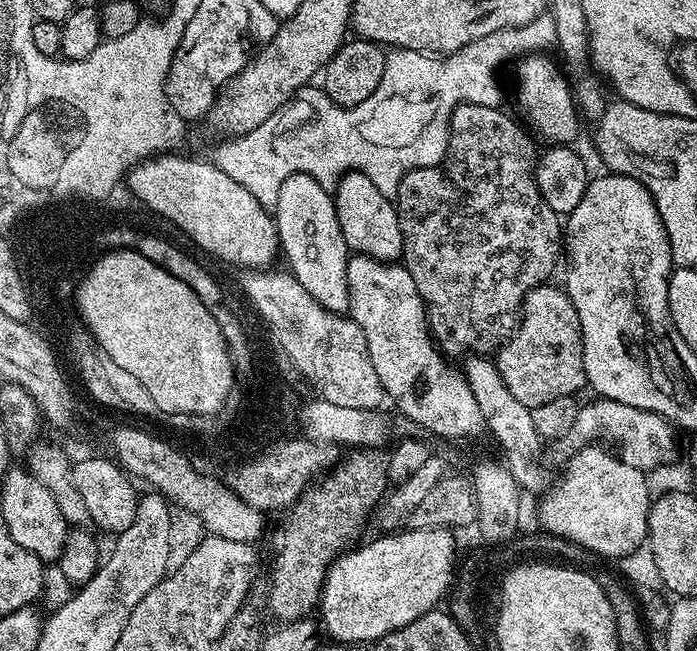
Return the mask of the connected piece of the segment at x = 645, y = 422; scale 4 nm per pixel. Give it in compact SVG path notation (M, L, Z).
M596 398L593 401L593 404L588 404L585 408L583 405L577 411L574 426L562 441L563 447L575 450L595 445L597 442L616 444L612 446L620 459L645 474L651 473L651 468L660 468L663 464L671 462L672 451L676 448L677 433L664 416L654 414L650 410L638 410L638 406L630 406L626 402L614 402L603 398Z

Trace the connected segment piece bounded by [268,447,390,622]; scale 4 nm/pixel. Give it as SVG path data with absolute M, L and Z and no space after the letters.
M357 447L348 453L335 468L308 487L287 513L284 541L268 584L268 608L280 622L303 620L311 608L313 611L319 605L320 591L332 561L340 559L361 539L360 527L376 512L385 495L384 484L389 483L388 452L383 447Z

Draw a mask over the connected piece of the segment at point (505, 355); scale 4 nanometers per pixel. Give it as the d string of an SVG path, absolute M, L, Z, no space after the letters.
M552 282L537 284L529 290L516 331L500 345L494 359L502 382L506 382L506 390L522 406L534 409L563 396L575 397L586 381L578 310L574 310L567 291L563 287L555 288Z

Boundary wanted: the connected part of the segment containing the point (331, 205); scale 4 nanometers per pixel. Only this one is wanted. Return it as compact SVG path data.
M295 172L282 182L282 190L278 190L278 202L274 209L274 219L278 238L280 239L280 251L283 259L288 259L287 271L326 310L341 314L348 312L348 261L350 249L346 246L346 238L342 238L342 226L338 226L338 214L333 193L321 186L310 174Z

